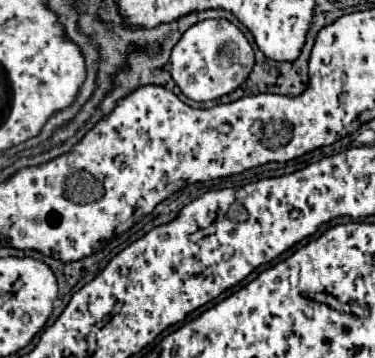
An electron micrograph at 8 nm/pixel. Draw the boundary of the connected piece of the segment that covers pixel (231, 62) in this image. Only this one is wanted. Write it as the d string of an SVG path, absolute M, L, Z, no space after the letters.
M204 19L192 25L170 55L170 75L192 101L214 101L240 87L254 67L254 51L242 31L226 19Z

